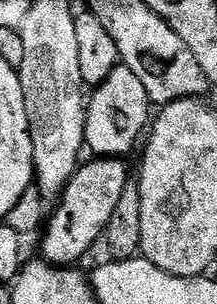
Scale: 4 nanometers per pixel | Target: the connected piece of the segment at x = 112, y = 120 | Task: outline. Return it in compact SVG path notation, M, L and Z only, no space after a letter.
M119 63L104 82L94 86L92 93L95 94L92 97L90 94L86 102L87 122L83 136L86 148L92 149L95 157L126 158L126 153L138 143L139 136L141 141L153 117L153 106L145 86L127 65Z

